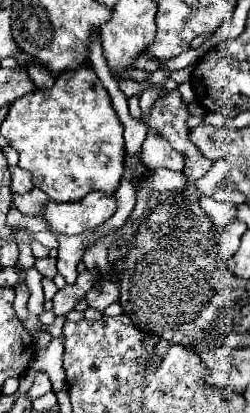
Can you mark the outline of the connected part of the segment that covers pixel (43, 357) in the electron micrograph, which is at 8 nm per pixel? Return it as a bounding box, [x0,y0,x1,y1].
[31,337,68,393]

